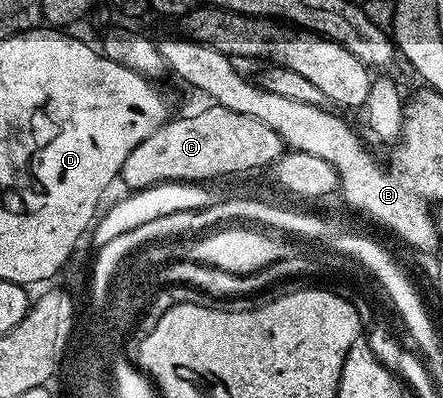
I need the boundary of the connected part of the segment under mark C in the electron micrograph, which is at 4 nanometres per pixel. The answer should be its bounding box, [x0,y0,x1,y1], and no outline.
[120,103,286,190]

